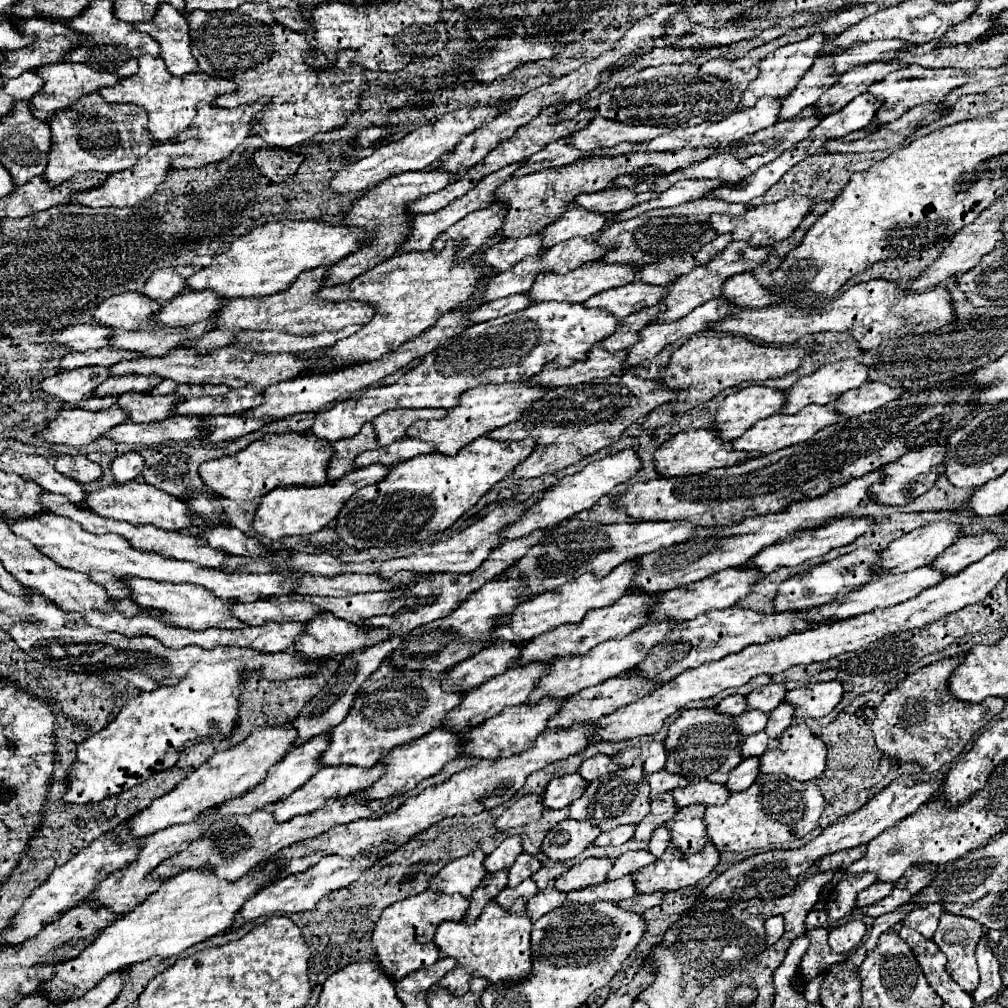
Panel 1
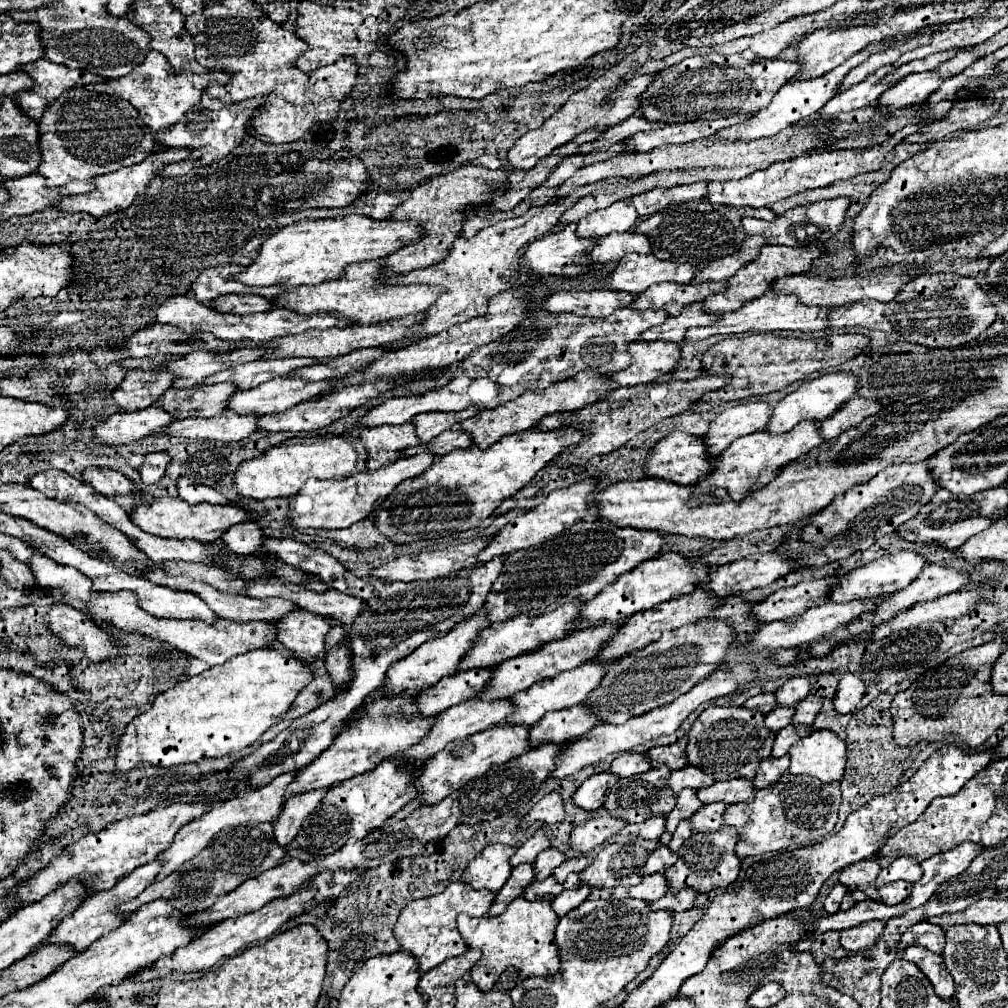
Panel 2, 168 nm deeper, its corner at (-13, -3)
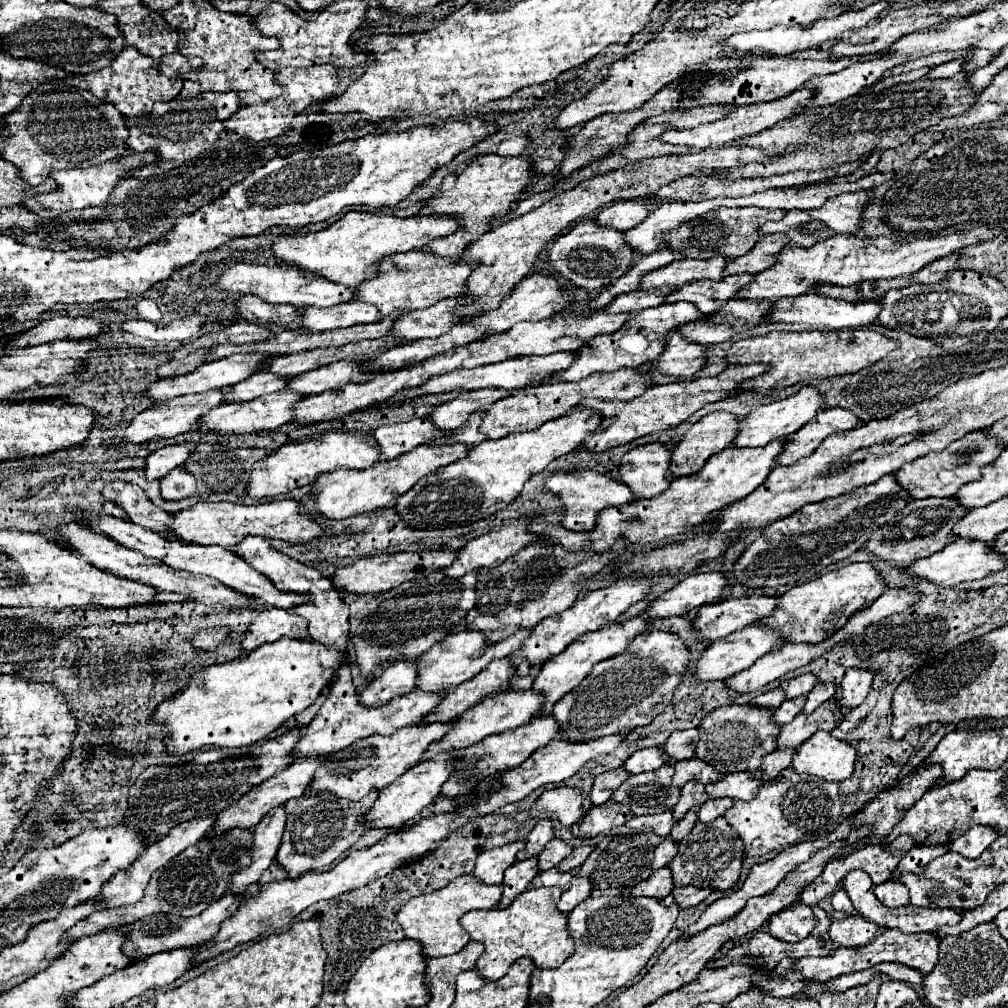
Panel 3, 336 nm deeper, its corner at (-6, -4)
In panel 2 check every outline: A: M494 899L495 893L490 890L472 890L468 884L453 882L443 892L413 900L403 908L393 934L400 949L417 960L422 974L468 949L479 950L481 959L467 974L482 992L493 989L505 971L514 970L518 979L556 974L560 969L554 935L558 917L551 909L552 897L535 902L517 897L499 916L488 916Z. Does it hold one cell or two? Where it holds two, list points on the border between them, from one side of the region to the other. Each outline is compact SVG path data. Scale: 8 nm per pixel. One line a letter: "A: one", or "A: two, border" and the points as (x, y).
A: two, border (486, 915), (471, 916), (461, 913), (455, 919), (458, 934), (468, 948)

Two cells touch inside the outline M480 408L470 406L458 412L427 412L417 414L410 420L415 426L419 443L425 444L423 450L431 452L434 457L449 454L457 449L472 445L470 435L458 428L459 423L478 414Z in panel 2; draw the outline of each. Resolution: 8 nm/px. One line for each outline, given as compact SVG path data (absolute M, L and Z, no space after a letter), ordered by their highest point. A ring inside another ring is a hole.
M470 406L470 408L458 412L421 413L413 416L410 421L415 426L415 433L419 443L427 444L446 430L454 427L458 428L459 423L472 418L478 412L480 412L480 408Z
M454 427L439 434L439 436L433 438L433 440L430 440L430 442L423 446L423 450L426 450L427 453L431 452L436 458L449 454L449 452L457 449L469 448L471 445L472 439L470 438L470 435L467 435L467 433L464 433L459 428Z

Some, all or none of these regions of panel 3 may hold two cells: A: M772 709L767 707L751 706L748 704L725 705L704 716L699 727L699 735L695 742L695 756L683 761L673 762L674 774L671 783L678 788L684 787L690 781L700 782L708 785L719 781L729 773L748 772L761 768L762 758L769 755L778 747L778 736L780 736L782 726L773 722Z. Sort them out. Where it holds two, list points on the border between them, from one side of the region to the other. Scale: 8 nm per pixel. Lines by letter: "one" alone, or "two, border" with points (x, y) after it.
A: two, border (695, 756), (707, 762), (723, 775)

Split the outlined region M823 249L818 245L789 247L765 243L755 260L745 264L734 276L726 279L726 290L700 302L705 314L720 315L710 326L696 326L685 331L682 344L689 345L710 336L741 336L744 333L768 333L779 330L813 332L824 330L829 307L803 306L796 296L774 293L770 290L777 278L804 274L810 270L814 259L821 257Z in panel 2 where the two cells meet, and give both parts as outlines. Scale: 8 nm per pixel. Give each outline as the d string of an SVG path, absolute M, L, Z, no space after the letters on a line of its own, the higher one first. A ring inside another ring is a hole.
M765 243L761 246L755 260L745 264L734 276L726 279L726 290L708 297L700 302L702 310L709 315L723 315L733 312L745 305L746 302L759 298L768 292L772 282L777 278L804 274L810 270L814 259L821 257L823 249L818 245L789 247L784 245L771 245Z
M769 289L763 296L746 302L738 310L720 315L720 318L710 326L696 326L686 330L682 344L693 344L715 334L734 337L748 332L768 333L774 332L774 330L779 330L779 332L783 330L813 332L814 330L824 330L828 325L826 318L829 310L829 307L803 306L803 304L797 301L796 296L780 294L779 292L774 293Z

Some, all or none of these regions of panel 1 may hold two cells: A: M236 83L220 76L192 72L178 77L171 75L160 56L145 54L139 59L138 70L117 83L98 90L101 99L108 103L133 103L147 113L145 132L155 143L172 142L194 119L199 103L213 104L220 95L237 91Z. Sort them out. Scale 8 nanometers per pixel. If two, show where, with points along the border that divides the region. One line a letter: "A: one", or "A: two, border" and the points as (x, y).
A: one

